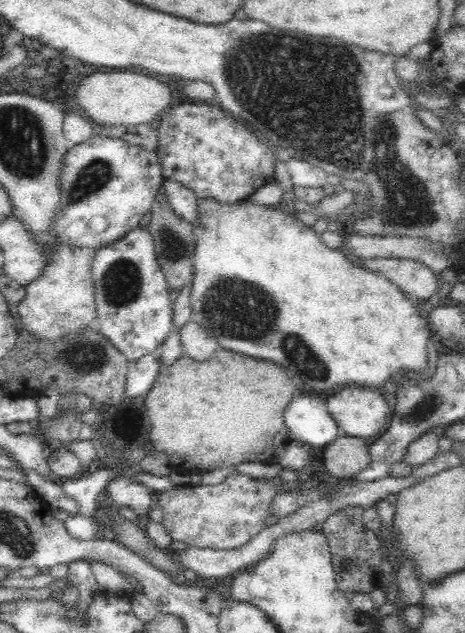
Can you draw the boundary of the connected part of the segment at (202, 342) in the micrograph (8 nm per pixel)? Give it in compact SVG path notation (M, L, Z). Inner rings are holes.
M191 319L180 330L180 341L183 354L197 361L208 360L220 348L217 339Z

